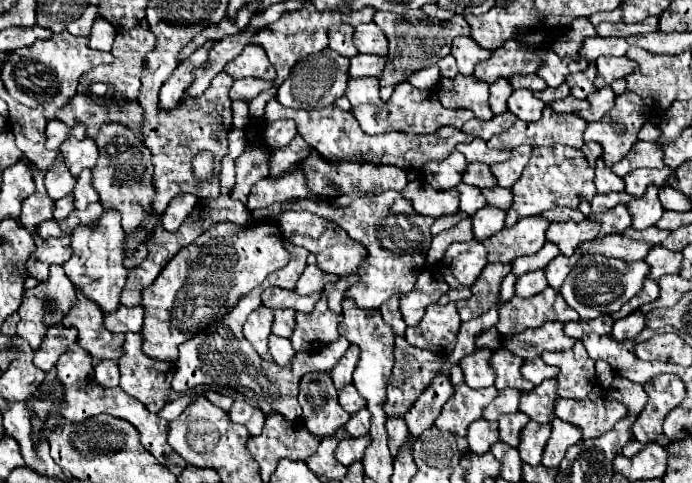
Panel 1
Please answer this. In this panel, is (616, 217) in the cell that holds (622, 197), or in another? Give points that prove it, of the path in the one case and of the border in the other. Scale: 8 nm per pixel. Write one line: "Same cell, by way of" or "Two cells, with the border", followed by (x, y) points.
Two cells, with the border (592, 214), (602, 214), (603, 212), (609, 211), (611, 208), (617, 207), (619, 204), (627, 205)

